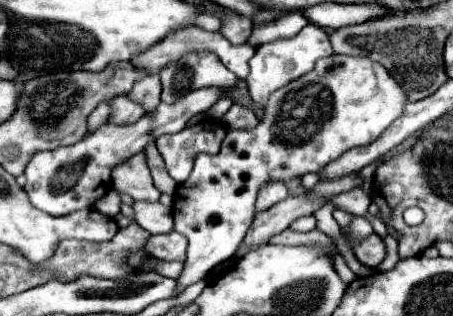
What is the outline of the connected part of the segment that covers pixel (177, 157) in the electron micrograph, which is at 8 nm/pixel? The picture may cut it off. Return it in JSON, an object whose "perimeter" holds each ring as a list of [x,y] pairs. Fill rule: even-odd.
{"perimeter":[[[202,121],[194,127],[186,127],[178,133],[166,133],[156,139],[158,151],[164,157],[170,177],[180,183],[186,181],[198,153],[218,153],[220,143],[226,137],[222,123]]]}

